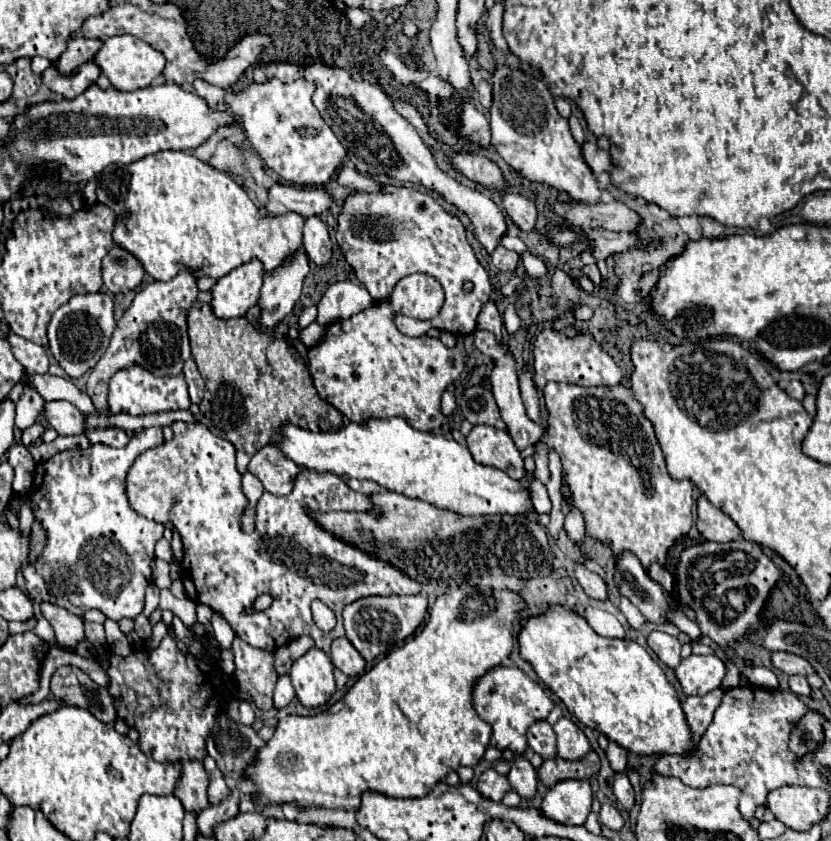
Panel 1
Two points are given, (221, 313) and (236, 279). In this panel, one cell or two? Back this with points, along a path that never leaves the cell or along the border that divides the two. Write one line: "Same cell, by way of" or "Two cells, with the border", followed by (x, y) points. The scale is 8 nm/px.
Same cell, by way of (226, 307)

